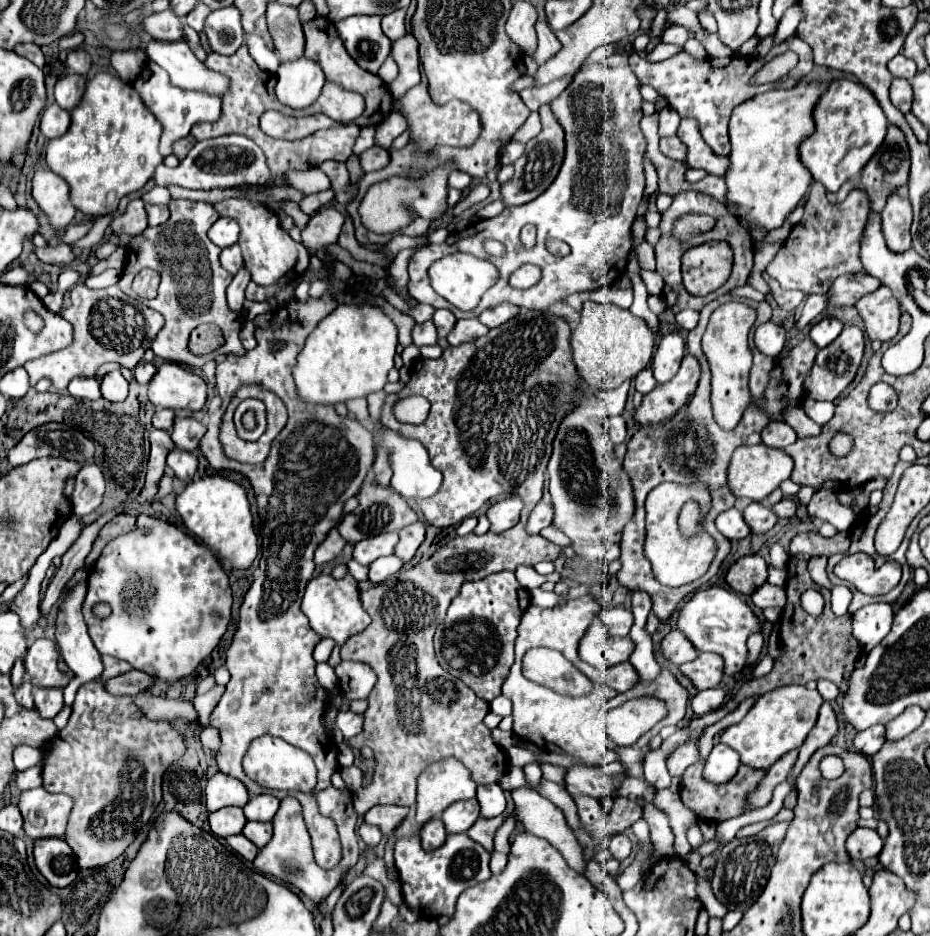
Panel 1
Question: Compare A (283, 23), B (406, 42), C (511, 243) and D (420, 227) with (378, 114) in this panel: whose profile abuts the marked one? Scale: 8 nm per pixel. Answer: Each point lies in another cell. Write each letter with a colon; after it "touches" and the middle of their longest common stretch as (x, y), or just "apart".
A: touches (304, 38)
B: touches (390, 92)
C: apart
D: apart

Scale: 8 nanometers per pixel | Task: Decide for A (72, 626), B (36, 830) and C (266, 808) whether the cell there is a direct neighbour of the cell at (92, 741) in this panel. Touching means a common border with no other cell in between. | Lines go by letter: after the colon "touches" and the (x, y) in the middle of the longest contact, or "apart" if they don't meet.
A: touches (78, 689)
B: touches (71, 808)
C: apart

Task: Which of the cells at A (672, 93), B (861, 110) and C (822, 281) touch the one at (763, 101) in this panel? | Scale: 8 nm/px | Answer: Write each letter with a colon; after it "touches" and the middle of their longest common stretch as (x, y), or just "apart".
A: touches (729, 120)
B: touches (809, 136)
C: touches (807, 192)

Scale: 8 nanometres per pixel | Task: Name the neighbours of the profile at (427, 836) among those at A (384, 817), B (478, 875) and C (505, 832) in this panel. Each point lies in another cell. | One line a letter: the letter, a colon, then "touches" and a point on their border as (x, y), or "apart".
A: apart
B: touches (424, 847)
C: apart

